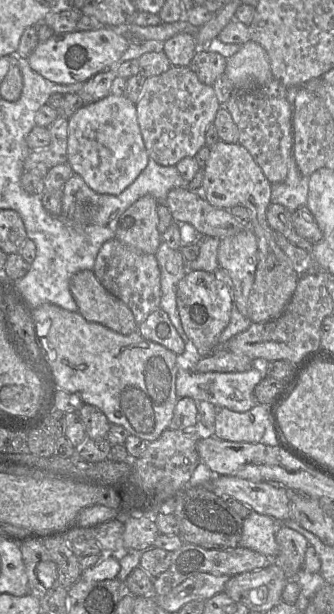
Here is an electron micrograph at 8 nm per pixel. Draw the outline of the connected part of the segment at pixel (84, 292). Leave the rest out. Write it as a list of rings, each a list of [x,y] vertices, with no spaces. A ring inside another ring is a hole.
[[[82,270],[70,279],[69,289],[78,306],[78,312],[89,322],[129,335],[138,330],[138,324],[129,307],[110,293],[99,282],[92,270]]]

